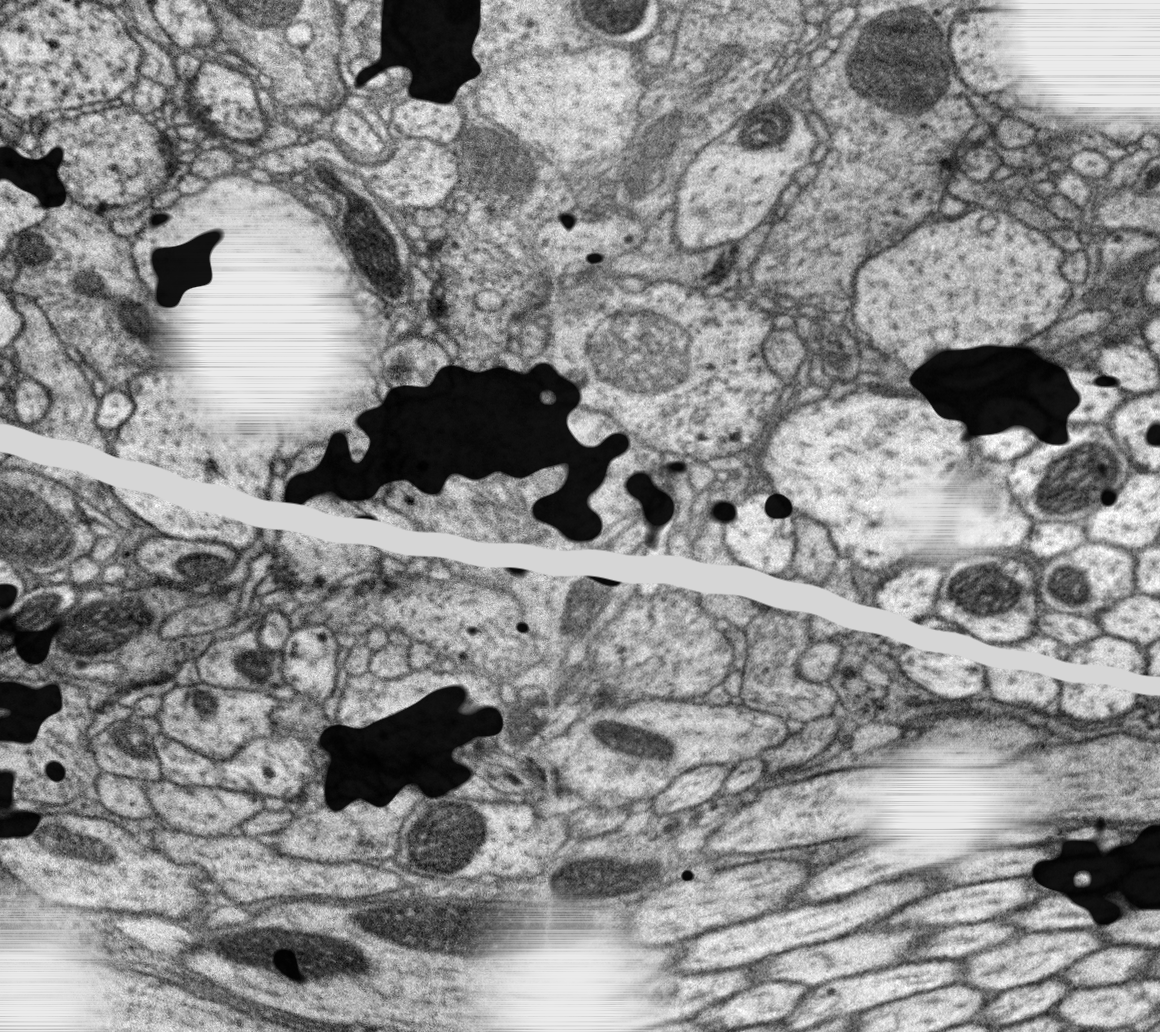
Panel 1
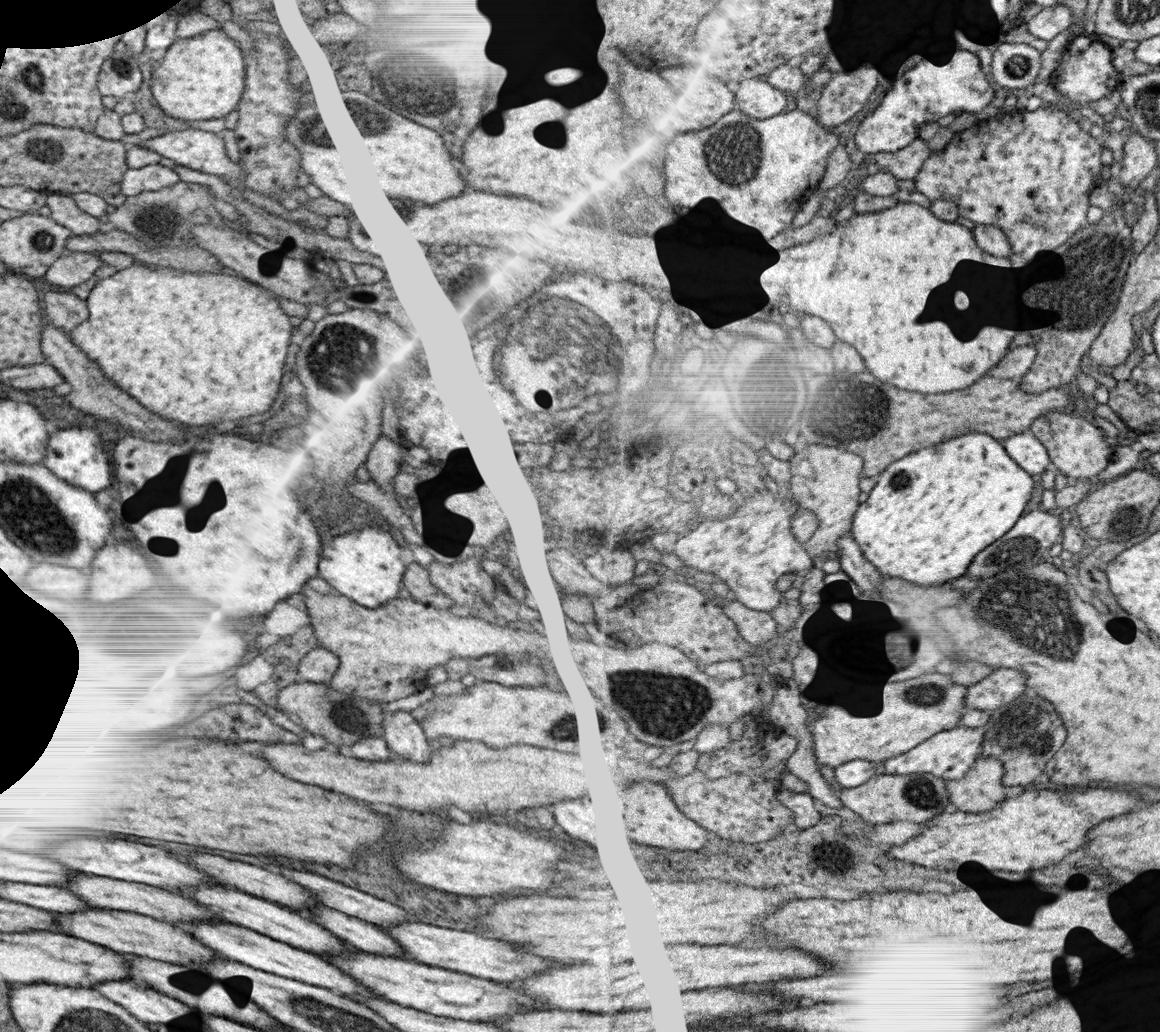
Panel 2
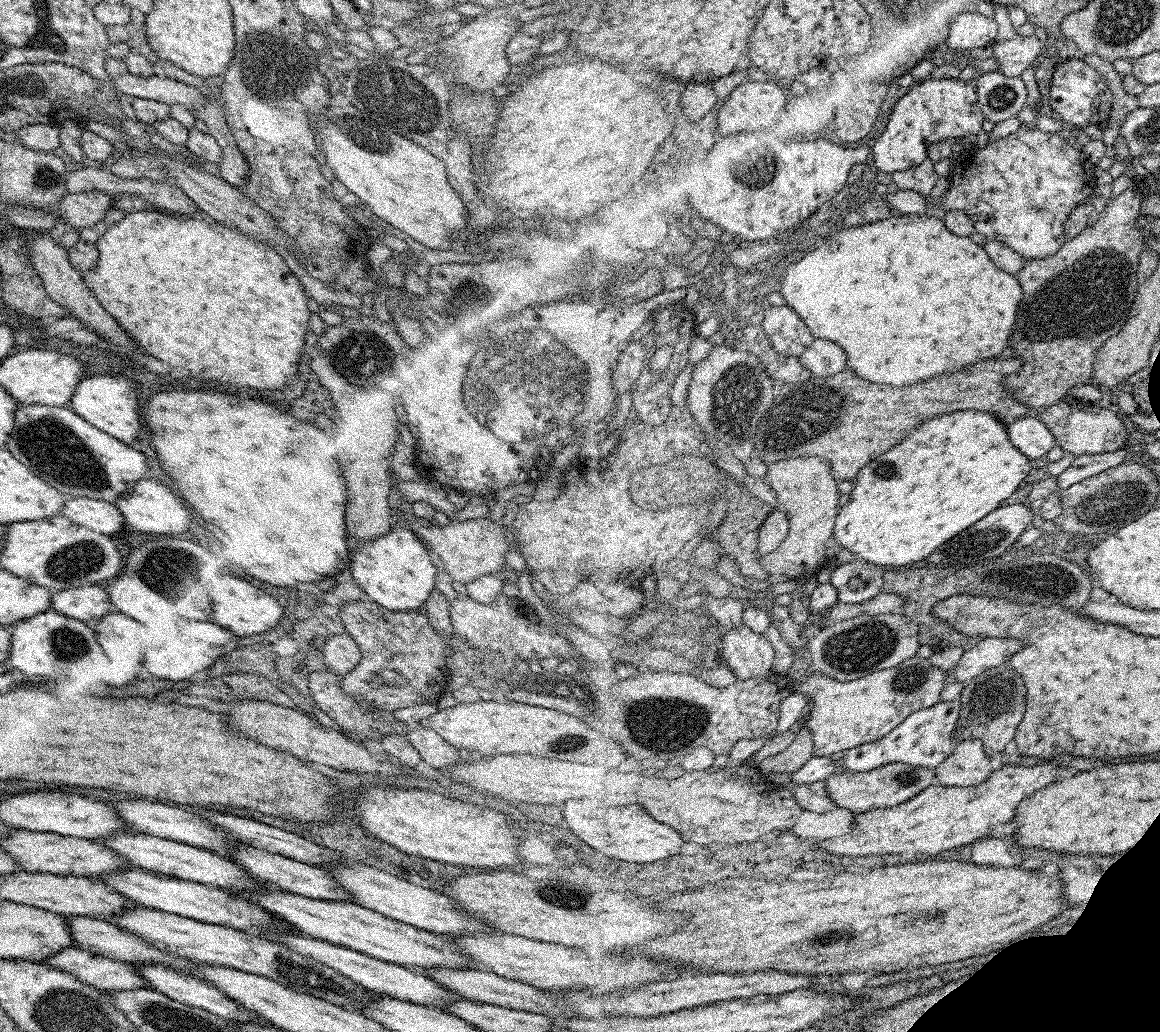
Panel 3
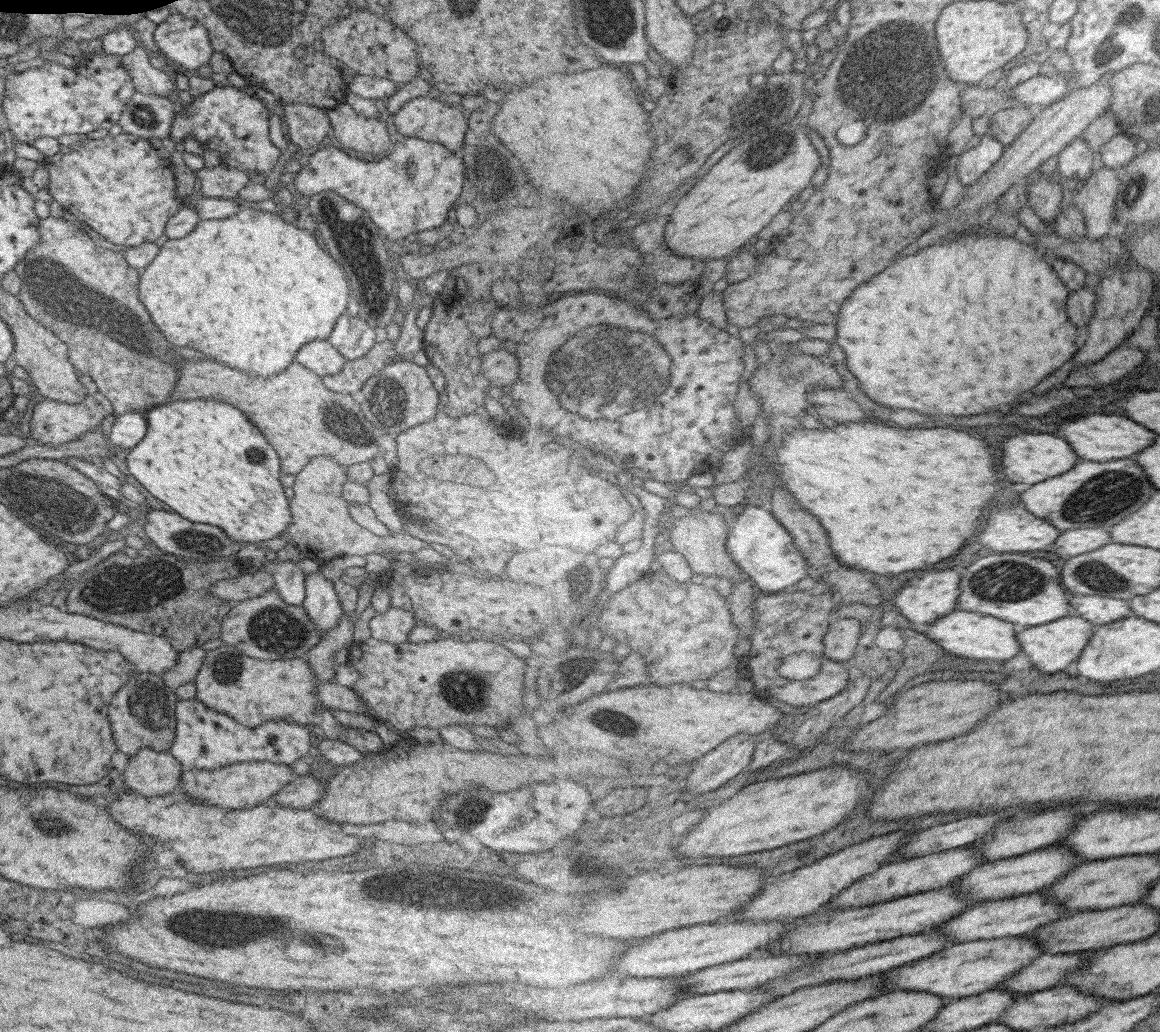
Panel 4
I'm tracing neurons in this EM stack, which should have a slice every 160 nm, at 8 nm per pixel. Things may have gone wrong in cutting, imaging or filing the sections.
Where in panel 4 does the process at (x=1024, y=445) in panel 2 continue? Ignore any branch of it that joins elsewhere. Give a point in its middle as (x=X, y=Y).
(x=127, y=432)

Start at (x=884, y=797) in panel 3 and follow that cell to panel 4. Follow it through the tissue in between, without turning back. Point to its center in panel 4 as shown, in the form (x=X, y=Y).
(x=237, y=786)

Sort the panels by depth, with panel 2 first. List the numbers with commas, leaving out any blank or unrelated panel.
2, 3, 4, 1

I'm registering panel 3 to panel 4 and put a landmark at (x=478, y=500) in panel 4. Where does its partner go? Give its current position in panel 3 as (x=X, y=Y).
(x=652, y=523)

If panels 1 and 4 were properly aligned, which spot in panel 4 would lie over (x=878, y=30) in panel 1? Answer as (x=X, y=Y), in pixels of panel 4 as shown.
(x=871, y=40)

